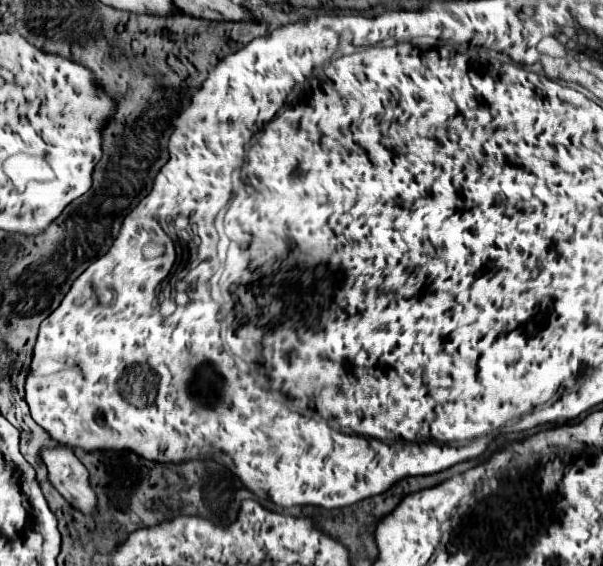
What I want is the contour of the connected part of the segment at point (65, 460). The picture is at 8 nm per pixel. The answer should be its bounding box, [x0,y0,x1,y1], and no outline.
[41,446,97,512]

